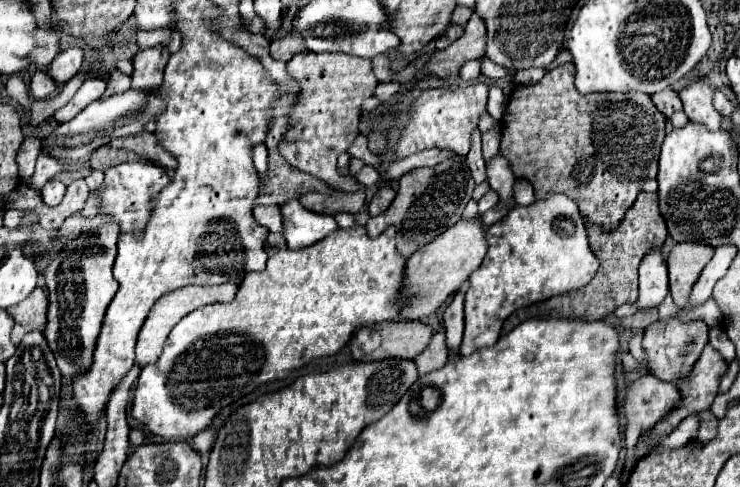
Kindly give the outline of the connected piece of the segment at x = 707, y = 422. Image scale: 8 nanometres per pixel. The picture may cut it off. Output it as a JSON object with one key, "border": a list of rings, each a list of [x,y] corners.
{"border":[[[709,410],[699,412],[699,416],[703,418],[703,422],[701,422],[697,440],[699,440],[699,442],[711,442],[711,440],[717,436],[717,422],[719,422],[719,420],[717,420],[713,414],[709,414]]]}

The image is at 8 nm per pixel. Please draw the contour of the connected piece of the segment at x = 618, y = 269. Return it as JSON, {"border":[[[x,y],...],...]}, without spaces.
{"border":[[[641,192],[637,202],[629,208],[625,220],[619,224],[619,228],[615,232],[605,234],[605,232],[595,230],[595,226],[587,226],[587,232],[589,232],[591,248],[597,254],[599,262],[601,262],[595,278],[587,286],[583,286],[579,290],[573,290],[573,292],[567,292],[565,296],[557,294],[557,296],[553,296],[553,298],[549,298],[545,302],[533,304],[529,308],[515,310],[505,320],[501,334],[507,334],[509,330],[513,330],[517,324],[521,324],[527,318],[535,318],[535,316],[543,318],[543,316],[551,314],[553,310],[557,310],[559,316],[569,314],[573,318],[601,320],[601,318],[607,318],[617,306],[637,300],[637,296],[639,296],[639,292],[637,292],[637,268],[639,268],[639,262],[645,256],[645,250],[651,250],[653,246],[663,244],[665,238],[667,238],[667,226],[665,226],[665,220],[663,220],[661,212],[659,212],[657,194]]]}

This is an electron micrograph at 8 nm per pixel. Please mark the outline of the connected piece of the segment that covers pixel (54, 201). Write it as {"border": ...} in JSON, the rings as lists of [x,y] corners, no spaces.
{"border":[[[51,180],[43,186],[43,202],[53,208],[56,207],[61,200],[63,200],[63,194],[65,194],[65,184],[63,182],[57,182],[57,180]]]}

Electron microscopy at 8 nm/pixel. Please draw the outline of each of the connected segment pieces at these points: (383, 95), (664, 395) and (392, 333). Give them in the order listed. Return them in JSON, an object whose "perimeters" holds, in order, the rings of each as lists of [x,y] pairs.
{"perimeters":[[[[389,82],[389,84],[379,84],[377,86],[377,90],[375,90],[375,98],[379,100],[379,102],[391,102],[393,100],[393,96],[397,94],[401,90],[401,84],[399,82]]],[[[645,374],[637,382],[633,382],[627,388],[623,404],[627,416],[625,428],[627,454],[635,454],[635,444],[641,432],[653,428],[679,404],[681,404],[679,390],[669,382],[661,382],[653,374]]],[[[383,322],[381,324],[381,360],[405,358],[415,360],[431,342],[433,328],[423,322]]]]}

